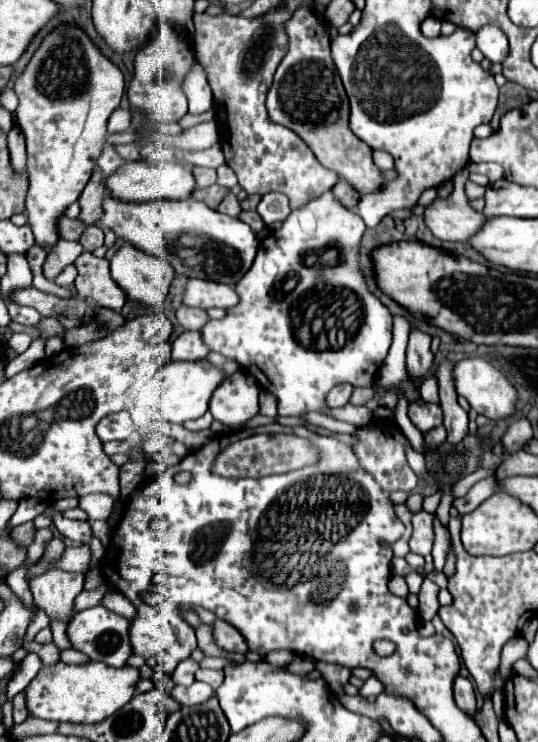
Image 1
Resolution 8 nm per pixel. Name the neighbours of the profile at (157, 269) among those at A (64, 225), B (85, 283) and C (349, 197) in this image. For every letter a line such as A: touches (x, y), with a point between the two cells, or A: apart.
A: apart
B: touches (115, 281)
C: apart

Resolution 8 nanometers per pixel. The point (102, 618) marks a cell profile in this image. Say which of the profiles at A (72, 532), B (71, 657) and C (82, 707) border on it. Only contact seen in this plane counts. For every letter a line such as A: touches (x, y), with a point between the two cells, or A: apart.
A: apart
B: touches (80, 651)
C: touches (107, 664)

